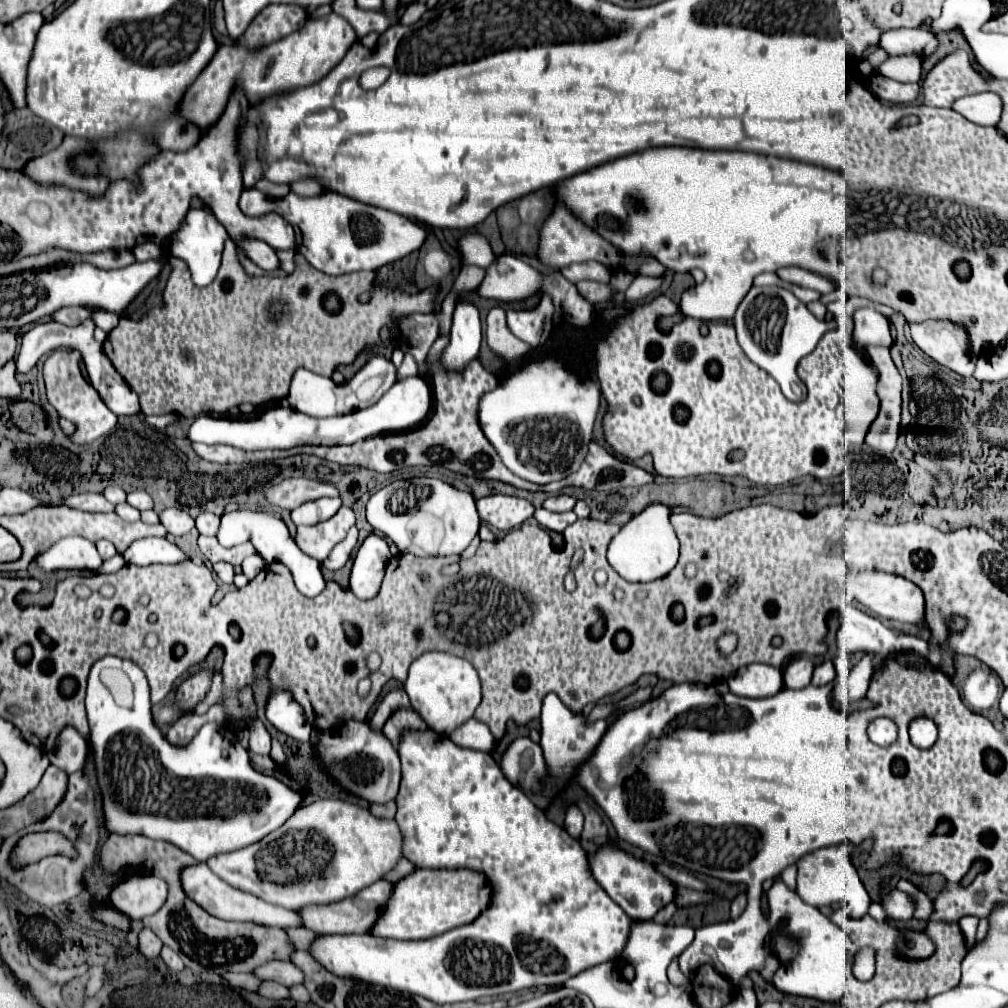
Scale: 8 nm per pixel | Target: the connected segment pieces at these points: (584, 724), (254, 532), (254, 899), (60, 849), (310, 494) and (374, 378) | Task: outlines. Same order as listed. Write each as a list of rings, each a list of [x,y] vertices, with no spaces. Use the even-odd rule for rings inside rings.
[[[548,694],[548,702],[542,702],[542,740],[540,740],[540,746],[544,750],[544,756],[546,756],[546,764],[550,770],[556,772],[558,776],[558,782],[564,782],[570,772],[574,772],[578,764],[582,764],[590,754],[592,750],[596,748],[596,744],[600,742],[602,734],[606,732],[608,728],[608,722],[604,720],[596,720],[596,722],[588,722],[588,718],[584,714],[576,714],[572,712],[570,708],[566,708],[558,698],[556,694]]]
[[[238,510],[238,512],[230,512],[230,514],[224,514],[222,516],[222,524],[220,524],[220,532],[218,532],[218,540],[222,546],[238,546],[238,544],[244,544],[244,542],[250,542],[258,554],[268,562],[282,562],[284,566],[288,566],[288,570],[292,572],[294,576],[294,584],[296,588],[312,598],[312,596],[318,596],[322,590],[324,590],[326,581],[323,578],[321,572],[321,563],[316,562],[314,558],[306,556],[298,544],[294,542],[294,538],[290,536],[286,524],[272,516],[272,514],[266,514],[266,512],[250,512],[250,510]]]
[[[206,862],[186,866],[186,870],[182,870],[182,874],[180,874],[180,882],[182,882],[184,894],[216,918],[222,918],[222,920],[250,920],[250,922],[266,924],[266,926],[278,926],[278,928],[300,926],[300,918],[298,918],[296,912],[274,906],[274,904],[268,904],[268,902],[260,900],[258,896],[252,896],[248,892],[232,888],[230,884],[226,884],[224,880],[220,880],[218,876],[212,874],[212,870],[206,866]]]
[[[40,832],[40,834],[26,834],[14,846],[14,866],[28,866],[52,854],[74,854],[72,844],[56,832]]]
[[[284,478],[278,484],[264,486],[262,492],[272,506],[278,506],[284,510],[294,510],[308,500],[338,496],[338,490],[332,484],[310,480],[310,478]]]
[[[370,356],[370,360],[354,374],[354,378],[336,386],[329,377],[308,372],[308,370],[296,370],[292,378],[292,386],[288,392],[288,402],[294,410],[300,410],[304,414],[316,418],[338,416],[338,414],[350,414],[362,408],[368,408],[376,404],[382,394],[396,382],[396,366],[386,356]]]

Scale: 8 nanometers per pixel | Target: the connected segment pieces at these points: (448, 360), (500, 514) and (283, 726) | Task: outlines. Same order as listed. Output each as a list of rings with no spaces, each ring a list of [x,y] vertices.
[[[460,300],[454,308],[450,344],[442,354],[442,366],[448,370],[462,370],[462,366],[478,356],[480,340],[480,312],[472,302]]]
[[[484,496],[476,500],[480,520],[498,528],[498,530],[514,530],[520,528],[522,522],[532,518],[534,506],[516,496]]]
[[[274,690],[268,700],[266,700],[266,718],[270,724],[284,732],[286,736],[298,740],[298,742],[308,742],[312,726],[308,724],[302,706],[292,700],[288,690]]]

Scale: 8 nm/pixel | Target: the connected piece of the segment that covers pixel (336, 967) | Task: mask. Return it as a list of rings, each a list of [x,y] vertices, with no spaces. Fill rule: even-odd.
[[[426,728],[426,730],[404,730],[400,734],[400,744],[398,744],[398,752],[400,752],[400,760],[402,760],[402,784],[400,784],[400,792],[396,798],[398,804],[398,812],[396,812],[396,822],[400,826],[402,832],[402,854],[404,858],[408,858],[416,868],[448,868],[448,870],[458,870],[458,868],[468,868],[474,872],[482,872],[484,878],[490,882],[492,886],[492,896],[490,896],[490,906],[486,910],[482,910],[482,914],[470,922],[468,926],[460,926],[454,930],[448,930],[446,934],[428,938],[428,940],[418,940],[418,942],[402,942],[402,940],[384,940],[384,938],[374,938],[374,936],[366,936],[366,934],[352,934],[352,936],[342,936],[342,934],[328,934],[328,936],[318,936],[312,940],[310,944],[310,954],[314,954],[316,962],[326,966],[328,970],[332,970],[334,976],[342,976],[342,978],[354,978],[360,982],[372,982],[378,986],[386,986],[386,988],[394,988],[394,990],[402,990],[402,992],[410,992],[410,994],[418,994],[424,996],[436,1004],[450,1004],[450,1002],[464,1002],[464,1000],[476,1000],[482,996],[498,996],[498,994],[508,994],[508,992],[518,992],[524,988],[534,988],[534,986],[554,986],[554,984],[564,984],[568,978],[580,974],[586,968],[592,968],[596,964],[608,962],[608,960],[616,960],[626,944],[628,932],[630,932],[630,916],[626,916],[626,912],[614,902],[610,900],[610,896],[598,886],[596,878],[590,876],[590,862],[588,862],[588,854],[584,852],[584,848],[580,846],[580,842],[576,838],[572,838],[564,828],[556,826],[554,822],[550,822],[540,808],[534,806],[534,802],[530,798],[526,798],[518,788],[514,788],[500,772],[498,764],[494,762],[494,758],[488,752],[480,752],[480,750],[472,750],[472,748],[462,748],[458,744],[454,744],[450,738],[436,734],[434,730]]]

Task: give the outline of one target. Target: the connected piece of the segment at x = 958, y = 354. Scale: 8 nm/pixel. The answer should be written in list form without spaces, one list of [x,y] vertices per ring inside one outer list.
[[[926,320],[922,324],[910,324],[912,330],[912,340],[914,344],[928,354],[930,358],[934,358],[938,364],[962,374],[962,376],[972,376],[974,374],[974,366],[976,360],[970,358],[970,338],[966,334],[964,326],[958,326],[950,320]]]

